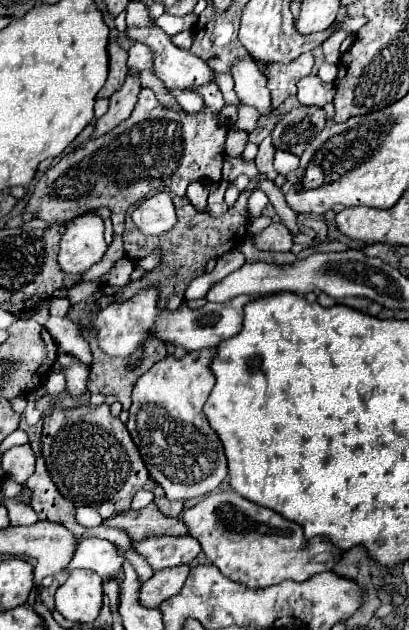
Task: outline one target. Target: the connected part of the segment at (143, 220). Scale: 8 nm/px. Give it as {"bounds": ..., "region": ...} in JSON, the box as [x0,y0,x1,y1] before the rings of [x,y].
{"bounds":[132,192,176,234],"region":[[[156,192],[132,212],[134,224],[144,234],[162,234],[176,224],[174,204],[168,192]]]}

